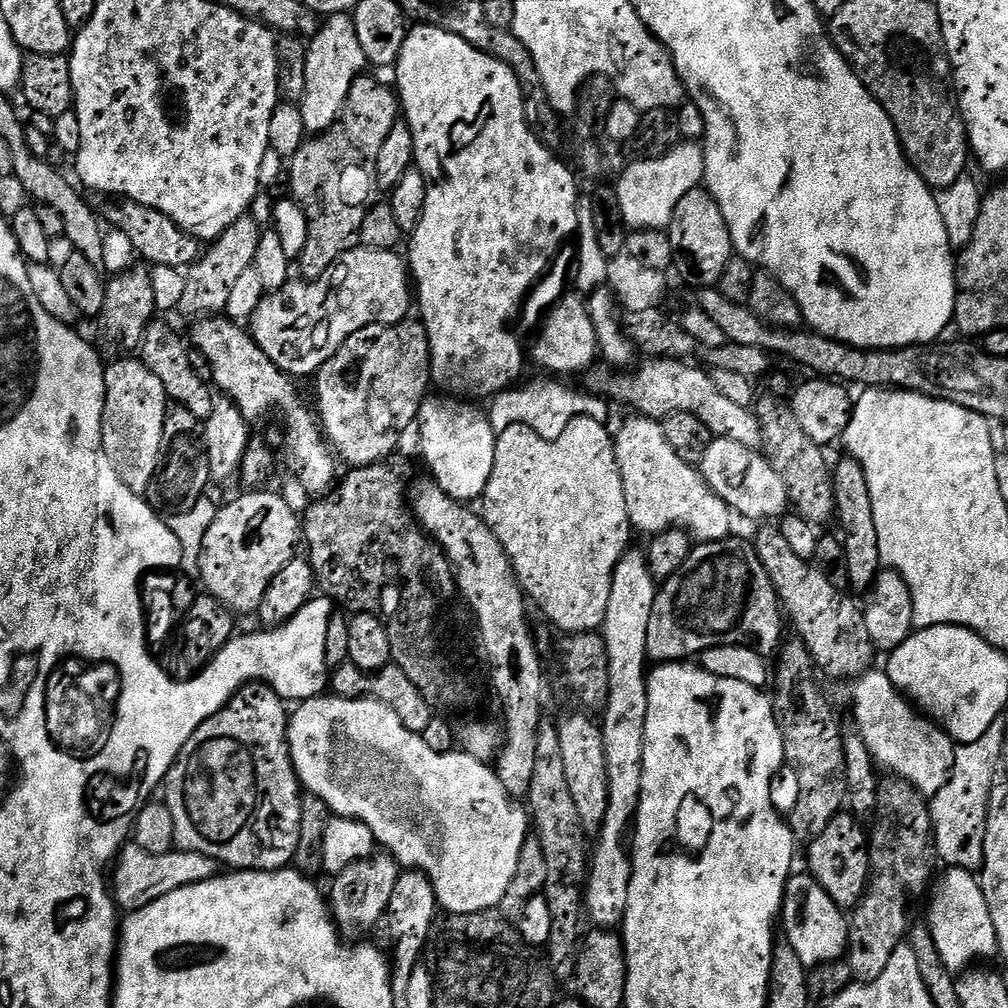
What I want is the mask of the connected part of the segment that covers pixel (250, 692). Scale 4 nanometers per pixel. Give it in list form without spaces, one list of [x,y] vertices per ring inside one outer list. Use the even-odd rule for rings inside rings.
[[[263,682],[245,684],[235,696],[231,697],[227,706],[221,708],[219,712],[213,712],[208,719],[202,722],[202,726],[198,726],[198,730],[194,730],[194,734],[190,736],[186,746],[182,746],[178,758],[173,762],[172,769],[167,774],[167,776],[182,776],[180,769],[185,769],[190,764],[188,758],[196,750],[198,742],[202,742],[210,736],[228,738],[224,734],[232,734],[232,738],[238,744],[250,748],[254,754],[260,756],[260,776],[262,776],[264,784],[270,782],[272,786],[278,786],[278,788],[288,786],[290,794],[288,794],[288,798],[284,798],[284,802],[278,802],[278,798],[274,798],[274,810],[278,810],[280,816],[276,816],[276,820],[272,820],[272,846],[238,844],[238,840],[236,840],[234,844],[218,848],[218,862],[221,865],[229,864],[227,867],[232,870],[241,868],[254,872],[278,872],[287,869],[293,863],[298,850],[302,810],[294,808],[294,806],[301,806],[302,785],[296,776],[296,768],[292,762],[284,762],[284,760],[292,760],[292,752],[288,746],[280,744],[280,742],[288,742],[290,712],[289,709],[284,708],[287,708],[286,701],[269,684]],[[280,750],[286,750],[286,754],[280,756],[278,754]]]

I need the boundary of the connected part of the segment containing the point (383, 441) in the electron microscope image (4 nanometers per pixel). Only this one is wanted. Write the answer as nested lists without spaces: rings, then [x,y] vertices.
[[[409,318],[391,326],[371,324],[346,338],[346,342],[325,362],[314,377],[316,383],[315,411],[322,431],[335,455],[348,466],[379,464],[389,459],[384,448],[396,448],[404,431],[417,423],[420,406],[430,392],[432,362],[429,354],[429,335],[423,321]]]

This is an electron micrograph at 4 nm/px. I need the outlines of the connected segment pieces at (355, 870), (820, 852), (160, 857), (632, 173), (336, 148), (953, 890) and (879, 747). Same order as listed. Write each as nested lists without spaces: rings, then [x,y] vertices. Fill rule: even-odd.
[[[380,850],[369,856],[368,859],[358,860],[346,866],[341,873],[331,881],[330,907],[332,919],[342,923],[345,933],[360,932],[363,928],[372,928],[376,923],[385,919],[390,906],[390,894],[394,894],[394,886],[398,882],[401,865],[396,863],[387,851]],[[345,928],[345,929],[344,929]]]
[[[852,814],[847,816],[842,824],[840,820],[826,826],[822,834],[810,840],[808,848],[807,871],[834,898],[841,909],[848,910],[859,904],[860,899],[868,890],[870,879],[870,840],[864,837],[865,826]]]
[[[128,842],[121,848],[114,861],[114,867],[110,872],[110,887],[117,905],[125,913],[130,913],[142,910],[142,906],[150,906],[150,902],[170,894],[170,890],[206,882],[217,875],[217,872],[218,862],[206,854],[179,850],[166,854],[150,854],[135,842]]]
[[[681,142],[664,156],[653,160],[640,158],[635,162],[637,164],[630,165],[621,174],[614,191],[614,203],[620,207],[622,218],[629,229],[667,229],[678,202],[682,202],[690,190],[701,187],[704,178],[704,149],[696,142]]]
[[[353,91],[350,104],[353,109],[361,108],[365,116],[345,115],[338,124],[338,128],[344,132],[329,130],[305,139],[304,145],[290,158],[286,168],[286,180],[292,183],[291,199],[300,204],[308,219],[308,238],[300,257],[300,262],[304,264],[301,275],[308,280],[319,277],[328,267],[333,267],[342,254],[360,244],[363,222],[360,215],[366,211],[368,195],[374,192],[374,172],[371,167],[363,168],[352,161],[352,155],[356,152],[352,135],[360,136],[364,132],[365,146],[375,153],[382,150],[382,142],[386,142],[386,134],[390,134],[394,123],[394,96],[391,91],[360,91]],[[336,224],[340,224],[340,228],[348,228],[352,236],[348,236],[348,240],[333,239]]]
[[[948,868],[945,873],[940,881],[935,881],[931,889],[932,905],[928,908],[926,923],[933,932],[934,944],[942,962],[950,973],[960,974],[971,969],[975,960],[995,957],[1000,939],[996,936],[994,918],[990,918],[979,879],[964,868]]]
[[[887,671],[865,672],[863,676],[856,677],[851,688],[852,712],[860,727],[858,735],[864,740],[875,763],[881,769],[884,767],[886,771],[901,776],[906,783],[913,784],[917,788],[913,789],[921,797],[936,796],[952,776],[957,750],[952,737],[941,725],[925,718],[909,703],[905,693],[896,689]]]

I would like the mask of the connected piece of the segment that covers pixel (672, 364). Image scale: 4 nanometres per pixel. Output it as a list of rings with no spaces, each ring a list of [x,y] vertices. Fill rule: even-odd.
[[[652,358],[637,370],[633,376],[619,376],[619,371],[611,367],[591,367],[583,377],[583,387],[587,393],[607,398],[609,401],[621,400],[633,404],[637,413],[648,418],[663,418],[675,412],[694,414],[712,431],[713,437],[742,442],[742,446],[759,449],[762,444],[760,423],[751,407],[743,408],[736,400],[731,400],[700,368],[691,368],[680,358]]]

